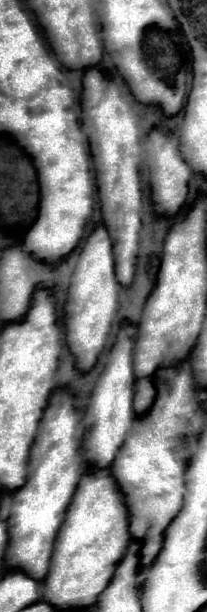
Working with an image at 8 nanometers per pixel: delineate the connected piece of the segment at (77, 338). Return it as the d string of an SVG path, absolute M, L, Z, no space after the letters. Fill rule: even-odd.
M96 224L78 256L78 262L76 262L76 268L70 280L70 288L68 288L68 300L64 306L66 342L72 354L76 356L80 370L90 370L96 364L96 358L104 348L114 310L118 308L118 292L120 292L120 284L114 274L112 242L110 242L106 226Z

